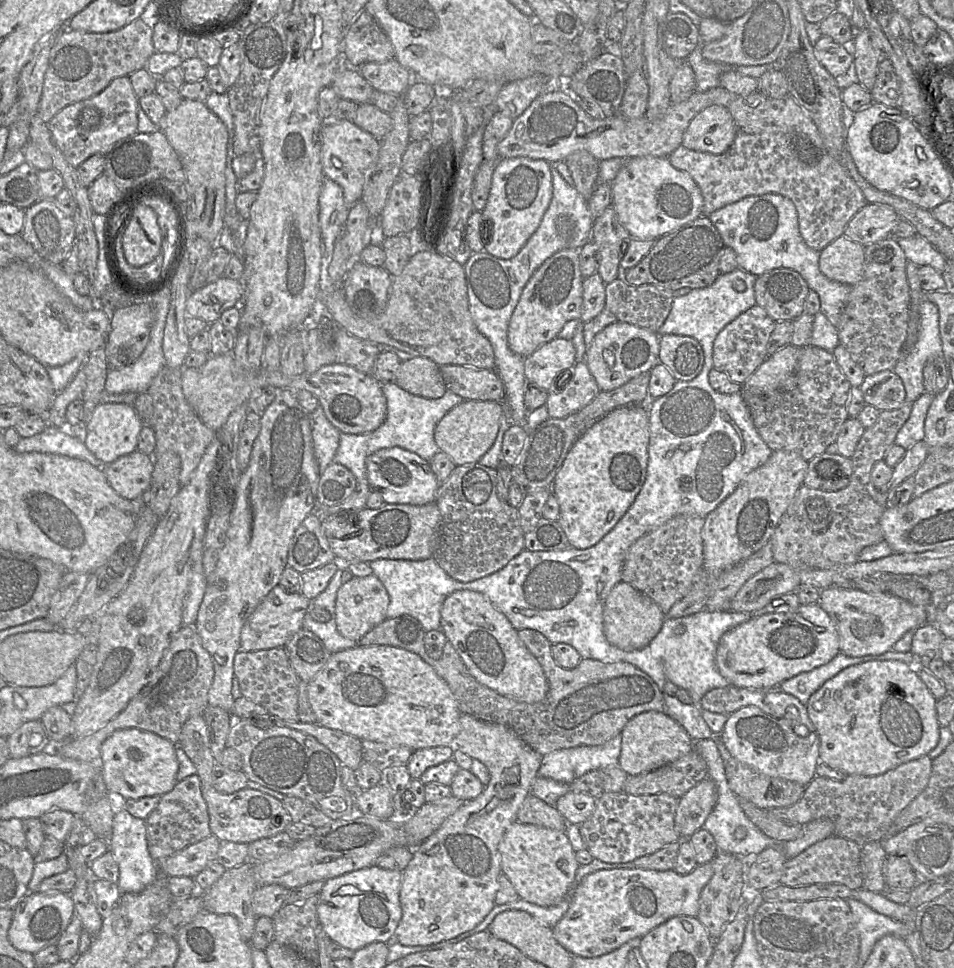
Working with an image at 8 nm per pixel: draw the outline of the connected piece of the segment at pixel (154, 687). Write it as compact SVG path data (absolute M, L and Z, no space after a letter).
M183 625L173 637L150 681L119 714L96 732L52 744L51 750L66 759L98 763L102 743L114 731L125 728L149 731L177 745L184 723L190 717L202 714L207 705L207 692L213 676L211 656L202 646L194 625Z

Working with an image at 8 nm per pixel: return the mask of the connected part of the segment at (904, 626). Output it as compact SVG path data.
M828 587L820 591L818 605L830 617L839 636L840 652L853 657L881 655L909 630L928 622L928 611L891 593L867 593L853 588Z

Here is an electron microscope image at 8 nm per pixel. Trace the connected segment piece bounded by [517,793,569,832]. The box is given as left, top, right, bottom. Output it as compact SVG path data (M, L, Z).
M531 793L519 808L517 821L563 832L569 824L554 806L546 804Z

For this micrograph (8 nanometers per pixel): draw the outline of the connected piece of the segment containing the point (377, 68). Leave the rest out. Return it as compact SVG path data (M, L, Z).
M395 59L384 63L365 63L356 69L380 92L403 95L410 86L409 70Z

